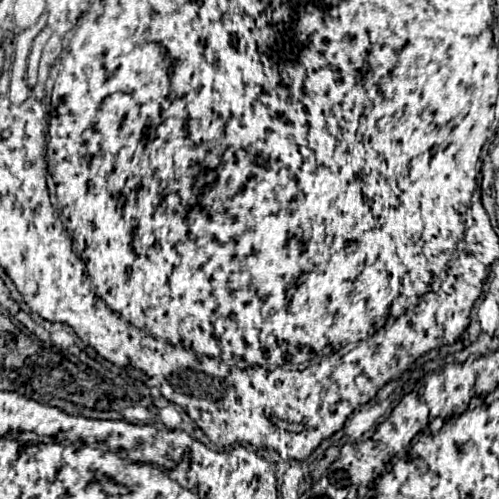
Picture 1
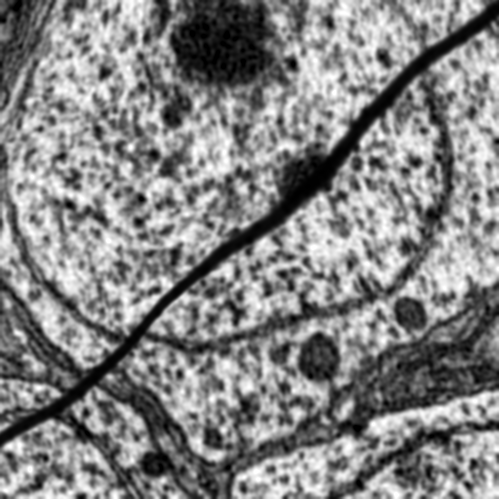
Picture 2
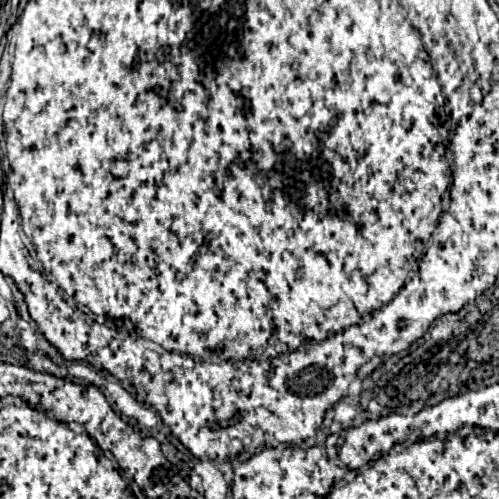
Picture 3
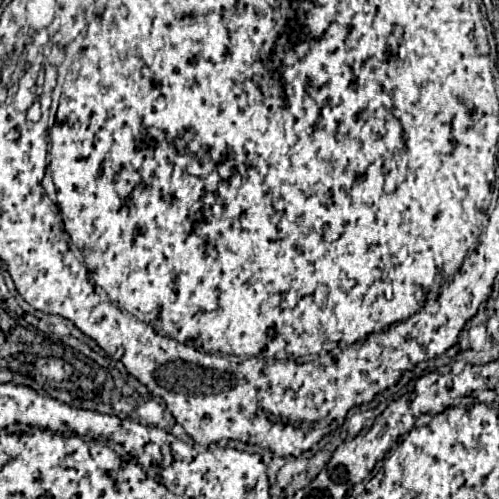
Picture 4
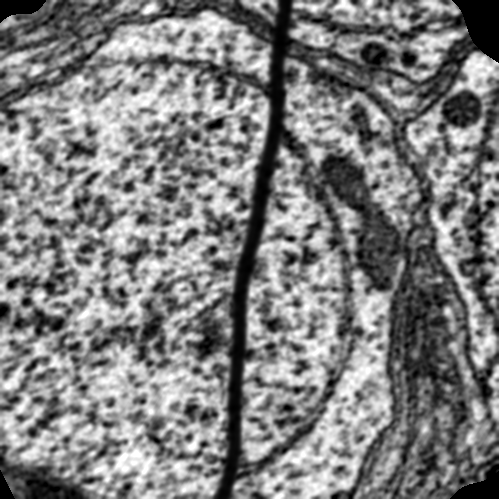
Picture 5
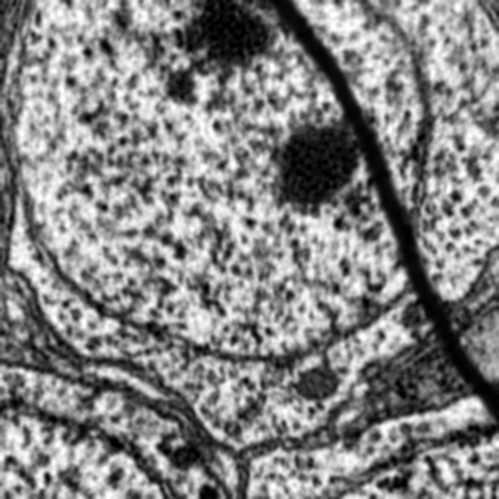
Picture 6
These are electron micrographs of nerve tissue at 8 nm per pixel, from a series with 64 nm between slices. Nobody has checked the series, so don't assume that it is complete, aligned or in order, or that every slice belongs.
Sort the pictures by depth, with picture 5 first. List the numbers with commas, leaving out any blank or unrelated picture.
5, 4, 1, 3, 6, 2

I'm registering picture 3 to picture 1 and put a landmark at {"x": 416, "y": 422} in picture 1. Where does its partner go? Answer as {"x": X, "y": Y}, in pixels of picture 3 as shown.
{"x": 90, "y": 419}

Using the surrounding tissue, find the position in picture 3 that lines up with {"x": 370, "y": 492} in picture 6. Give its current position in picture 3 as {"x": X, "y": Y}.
{"x": 364, "y": 489}

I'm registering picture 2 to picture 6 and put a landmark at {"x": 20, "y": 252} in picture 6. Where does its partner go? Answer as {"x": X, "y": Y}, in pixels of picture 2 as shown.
{"x": 6, "y": 266}

